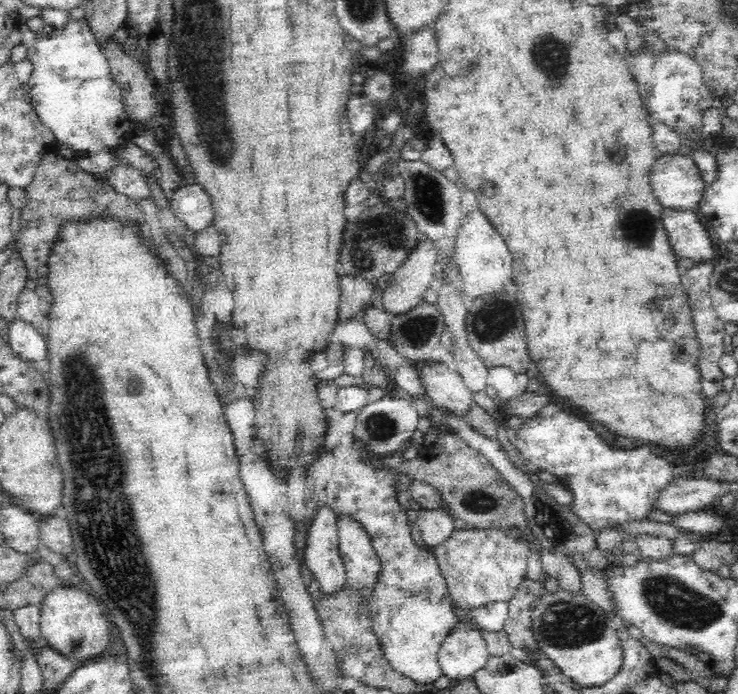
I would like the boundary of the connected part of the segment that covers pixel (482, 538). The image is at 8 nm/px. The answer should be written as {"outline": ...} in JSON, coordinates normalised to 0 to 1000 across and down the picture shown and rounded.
{"outline":[[[642,761],[615,762],[588,798],[603,830],[615,869],[629,879],[642,879],[654,870],[687,869],[696,859],[713,827],[713,808],[718,800],[713,781],[703,771],[706,762],[695,761],[691,769],[683,762]]]}

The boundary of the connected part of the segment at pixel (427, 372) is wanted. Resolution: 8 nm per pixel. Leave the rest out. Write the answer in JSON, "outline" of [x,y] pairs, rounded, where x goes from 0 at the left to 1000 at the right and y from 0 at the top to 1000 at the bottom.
{"outline":[[[583,517],[564,523],[564,532],[577,572],[589,589],[602,588],[621,602],[634,594],[641,565],[630,555],[614,524]]]}

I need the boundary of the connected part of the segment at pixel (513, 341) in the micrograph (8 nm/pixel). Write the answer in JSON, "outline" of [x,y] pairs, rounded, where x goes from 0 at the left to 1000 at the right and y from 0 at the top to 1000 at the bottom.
{"outline":[[[686,418],[661,419],[644,427],[631,457],[631,477],[637,500],[645,503],[659,530],[683,526],[696,536],[711,537],[720,522],[714,506],[711,471],[707,470],[707,447]]]}

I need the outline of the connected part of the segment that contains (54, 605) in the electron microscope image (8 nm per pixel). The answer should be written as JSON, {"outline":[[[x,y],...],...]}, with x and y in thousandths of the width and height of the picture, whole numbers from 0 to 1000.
{"outline":[[[81,843],[62,854],[53,872],[53,898],[61,925],[76,939],[98,951],[136,948],[149,925],[149,890],[137,878],[136,865],[114,843]]]}

